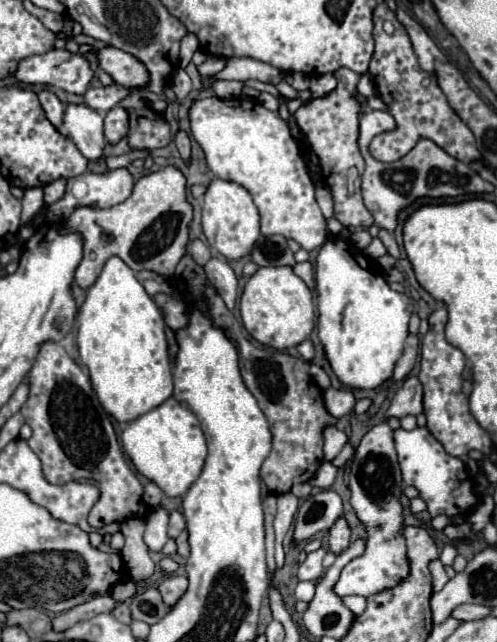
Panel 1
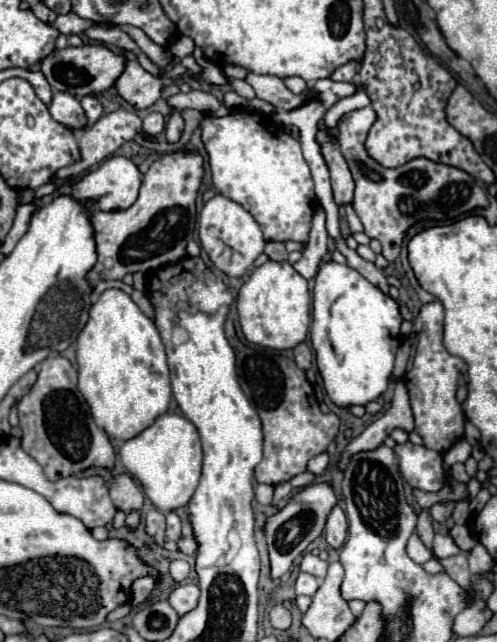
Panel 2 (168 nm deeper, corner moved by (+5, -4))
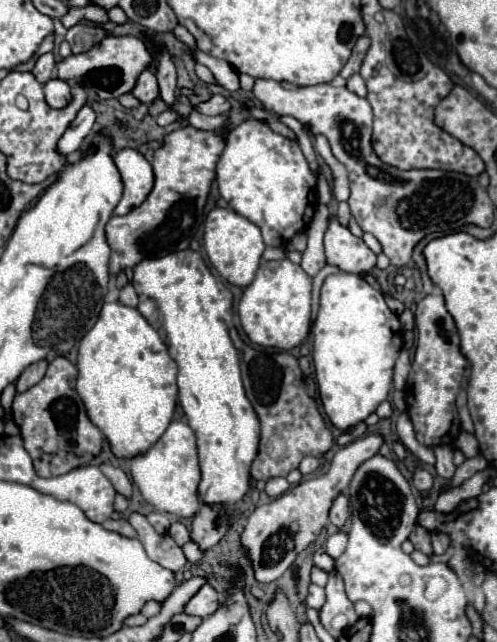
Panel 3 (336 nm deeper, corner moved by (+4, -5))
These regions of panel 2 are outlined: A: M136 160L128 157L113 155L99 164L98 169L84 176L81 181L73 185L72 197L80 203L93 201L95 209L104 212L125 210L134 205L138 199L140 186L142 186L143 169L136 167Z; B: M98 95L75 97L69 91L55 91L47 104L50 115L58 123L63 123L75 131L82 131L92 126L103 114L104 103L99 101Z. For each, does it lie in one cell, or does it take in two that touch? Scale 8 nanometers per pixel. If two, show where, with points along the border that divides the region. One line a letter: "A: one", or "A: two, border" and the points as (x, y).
A: one
B: two, border (81, 98), (81, 109), (87, 125)

